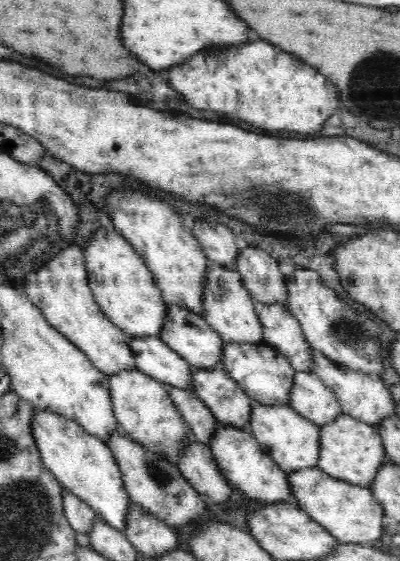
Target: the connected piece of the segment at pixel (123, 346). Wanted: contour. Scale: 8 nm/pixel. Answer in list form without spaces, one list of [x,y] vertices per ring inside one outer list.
[[[76,243],[41,264],[37,271],[31,270],[24,277],[23,290],[28,299],[41,309],[49,324],[85,352],[97,369],[109,376],[121,370],[136,369],[129,337],[101,311],[101,306],[95,301],[88,284],[84,251]]]

